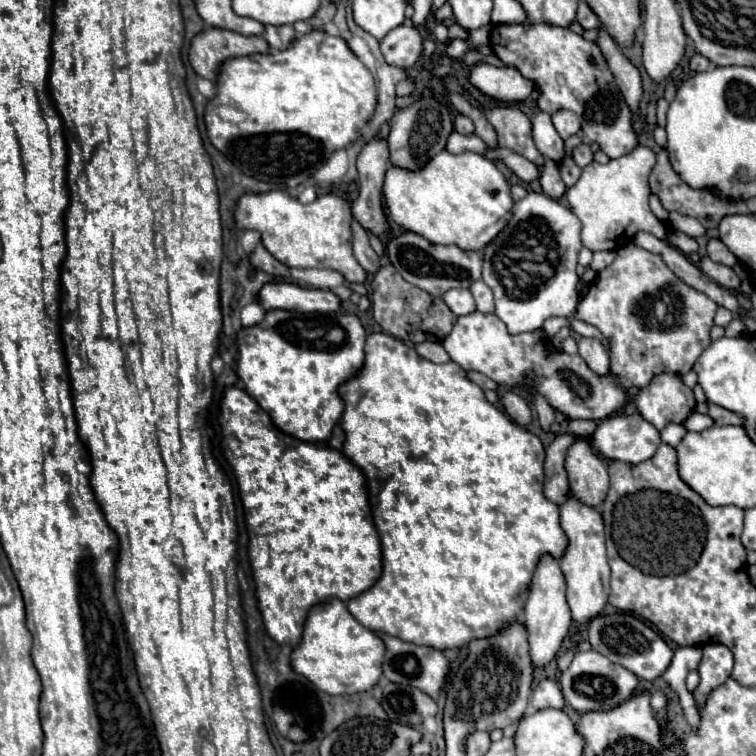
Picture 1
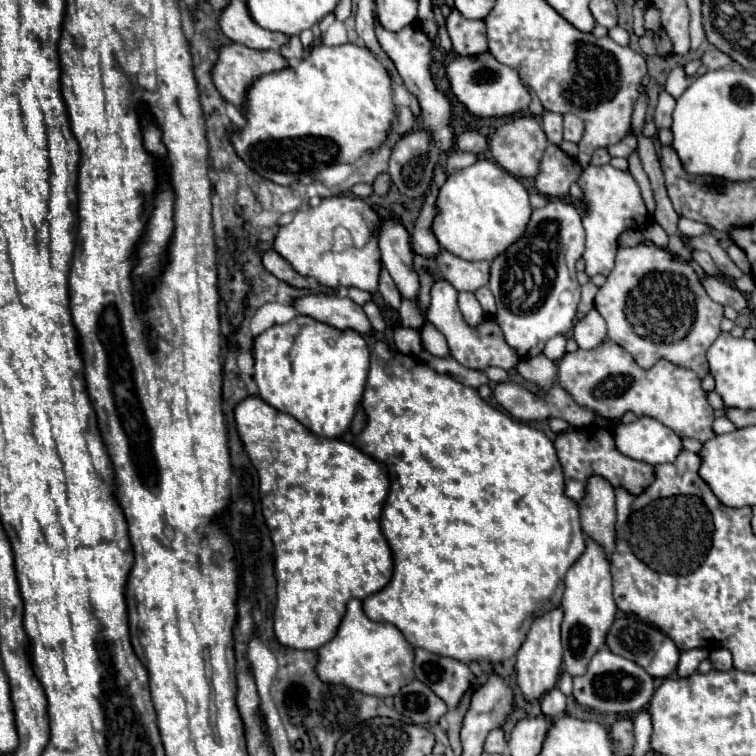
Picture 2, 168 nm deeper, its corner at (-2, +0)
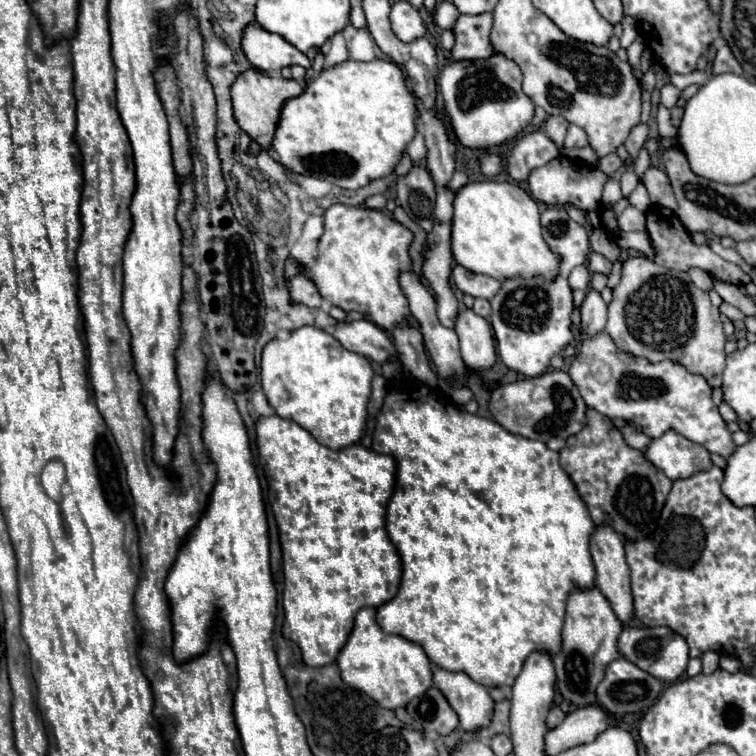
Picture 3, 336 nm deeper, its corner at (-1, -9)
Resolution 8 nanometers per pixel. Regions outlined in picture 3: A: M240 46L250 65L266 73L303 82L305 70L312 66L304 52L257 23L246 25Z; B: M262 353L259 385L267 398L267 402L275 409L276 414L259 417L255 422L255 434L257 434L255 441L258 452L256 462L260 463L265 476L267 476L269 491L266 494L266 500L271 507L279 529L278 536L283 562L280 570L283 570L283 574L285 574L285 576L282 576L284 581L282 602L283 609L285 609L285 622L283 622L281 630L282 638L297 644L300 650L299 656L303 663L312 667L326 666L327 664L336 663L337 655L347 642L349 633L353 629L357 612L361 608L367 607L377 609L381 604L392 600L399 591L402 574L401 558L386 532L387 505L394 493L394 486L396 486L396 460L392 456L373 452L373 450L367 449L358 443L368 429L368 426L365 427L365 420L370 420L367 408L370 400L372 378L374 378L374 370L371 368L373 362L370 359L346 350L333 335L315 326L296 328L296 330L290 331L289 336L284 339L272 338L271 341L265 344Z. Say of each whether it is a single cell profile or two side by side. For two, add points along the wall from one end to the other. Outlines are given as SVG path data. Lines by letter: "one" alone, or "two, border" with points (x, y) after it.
A: two, border (305, 69), (301, 65), (292, 64), (284, 66), (279, 73)
B: two, border (275, 414), (298, 423), (320, 443), (333, 449), (357, 443)

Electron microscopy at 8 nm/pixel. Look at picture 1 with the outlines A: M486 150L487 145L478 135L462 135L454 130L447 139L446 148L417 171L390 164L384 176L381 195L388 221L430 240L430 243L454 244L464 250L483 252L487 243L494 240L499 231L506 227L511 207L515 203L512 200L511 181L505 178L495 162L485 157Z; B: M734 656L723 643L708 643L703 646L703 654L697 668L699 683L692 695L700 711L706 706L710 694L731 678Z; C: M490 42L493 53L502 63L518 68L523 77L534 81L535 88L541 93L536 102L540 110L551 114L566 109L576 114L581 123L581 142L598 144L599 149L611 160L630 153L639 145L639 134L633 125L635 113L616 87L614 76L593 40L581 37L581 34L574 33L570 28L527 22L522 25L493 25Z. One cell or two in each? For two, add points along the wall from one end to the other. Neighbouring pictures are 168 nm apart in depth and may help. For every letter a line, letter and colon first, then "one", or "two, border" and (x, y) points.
A: two, border (444, 148), (452, 153), (472, 150), (484, 156)
B: one
C: one

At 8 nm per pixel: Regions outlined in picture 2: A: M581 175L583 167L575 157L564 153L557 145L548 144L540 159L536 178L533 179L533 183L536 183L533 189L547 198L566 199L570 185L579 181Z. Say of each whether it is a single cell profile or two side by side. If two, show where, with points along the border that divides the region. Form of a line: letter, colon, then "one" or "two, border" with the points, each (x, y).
A: one

